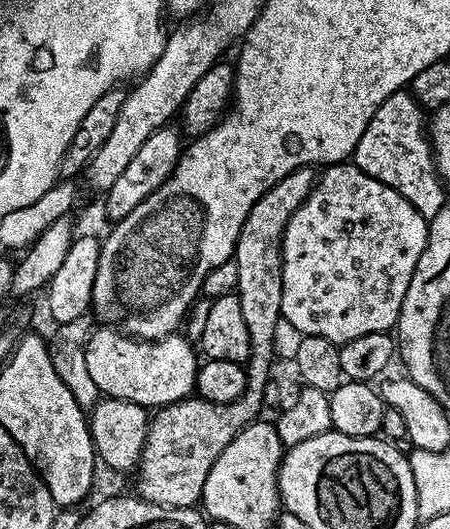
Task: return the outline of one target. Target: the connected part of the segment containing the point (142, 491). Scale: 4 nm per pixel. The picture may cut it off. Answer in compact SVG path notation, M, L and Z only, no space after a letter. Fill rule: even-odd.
M301 167L297 171L292 171L287 177L283 177L283 181L279 181L275 185L271 185L271 189L267 193L263 193L263 197L259 197L259 201L255 201L255 205L251 205L251 213L247 213L247 221L243 221L243 229L239 229L239 237L237 238L237 246L233 249L233 259L235 264L237 263L237 287L235 287L235 293L239 297L239 309L243 309L243 321L247 321L247 333L249 334L249 357L247 360L247 385L241 396L235 401L230 403L212 403L206 399L200 397L190 397L188 399L180 399L177 403L169 403L167 406L160 408L152 416L149 433L147 435L147 441L145 442L145 448L141 451L141 462L135 472L135 478L137 478L137 488L135 488L136 494L140 498L147 500L149 503L155 505L163 505L164 507L193 507L200 504L201 494L203 493L203 485L207 481L207 475L211 473L211 467L215 465L215 461L219 457L219 453L223 453L223 449L227 449L227 445L231 445L231 441L241 432L247 424L254 422L258 418L257 415L261 409L266 406L264 391L267 389L267 385L271 380L271 376L274 374L273 363L275 364L275 356L273 353L273 346L277 344L275 341L275 333L277 332L278 323L282 322L281 318L281 298L283 297L283 289L281 288L281 242L283 241L283 233L285 232L285 226L287 221L291 221L291 213L295 213L295 209L299 209L299 205L303 202L307 196L311 193L315 182L315 171L313 167Z

